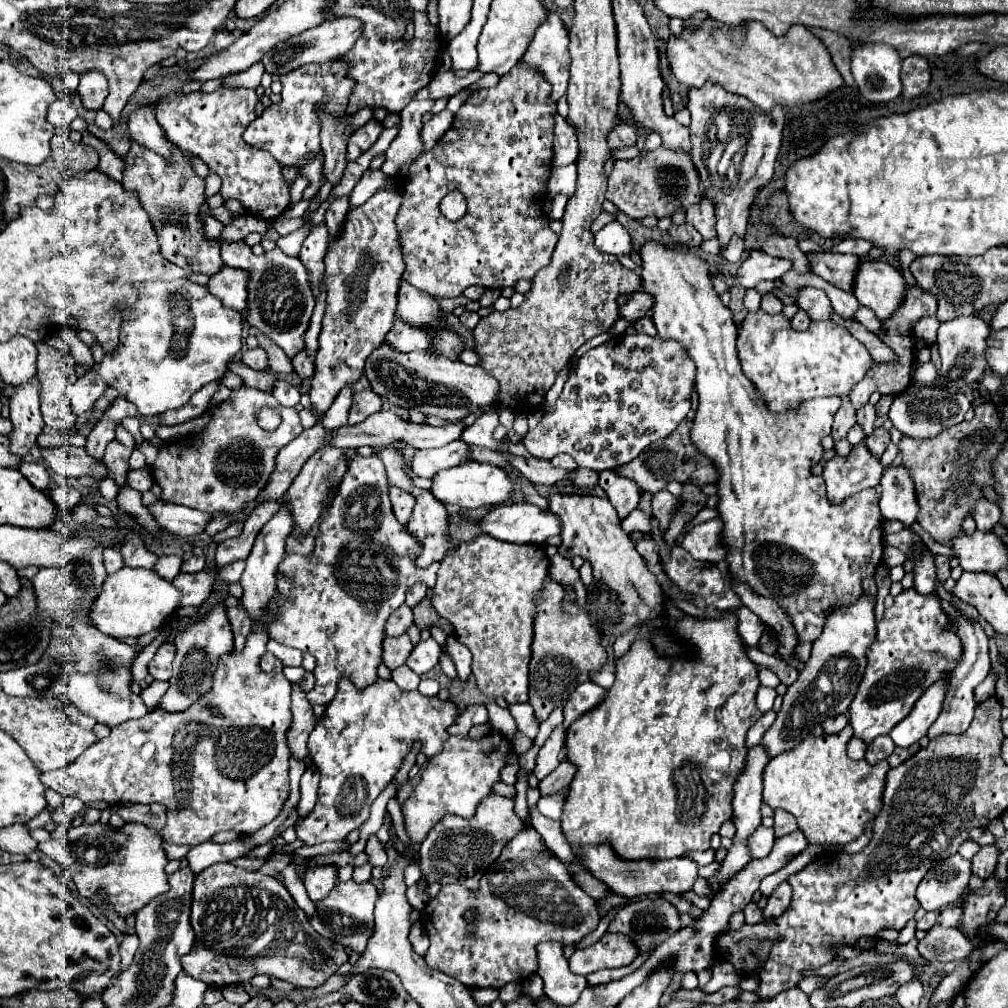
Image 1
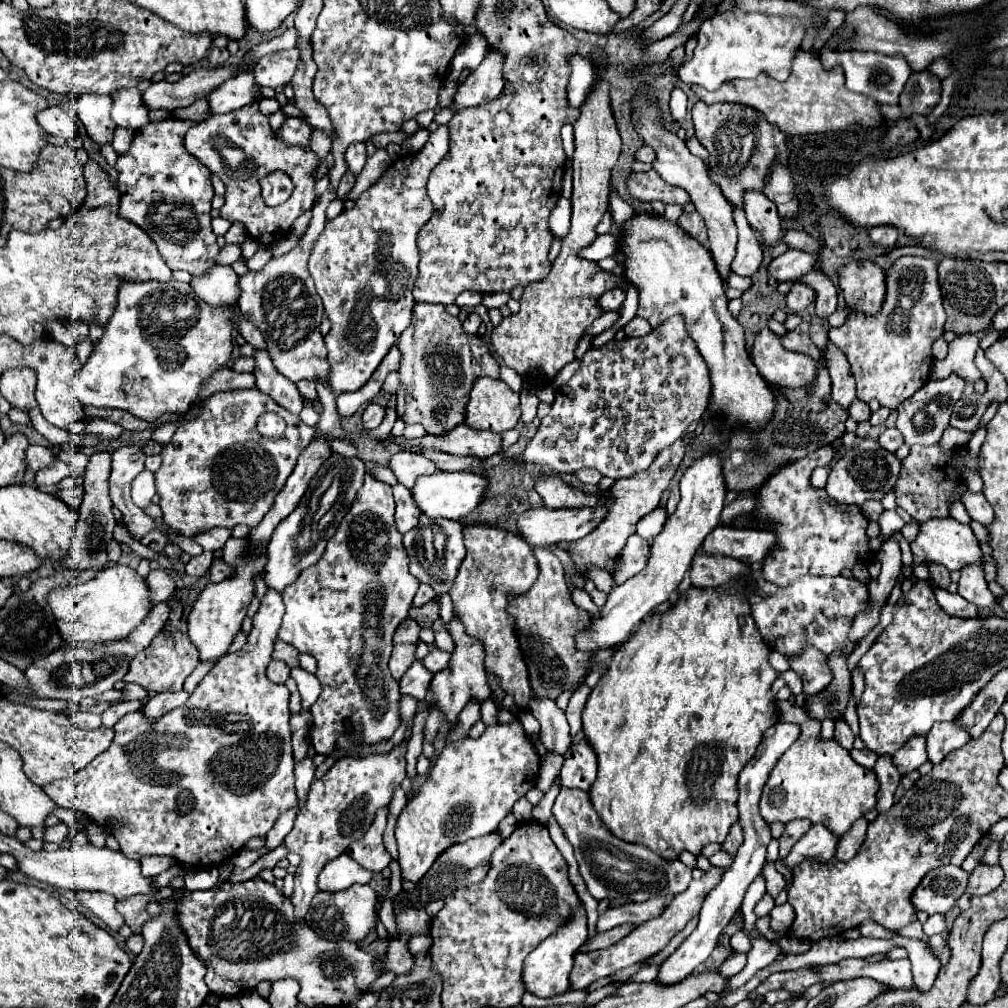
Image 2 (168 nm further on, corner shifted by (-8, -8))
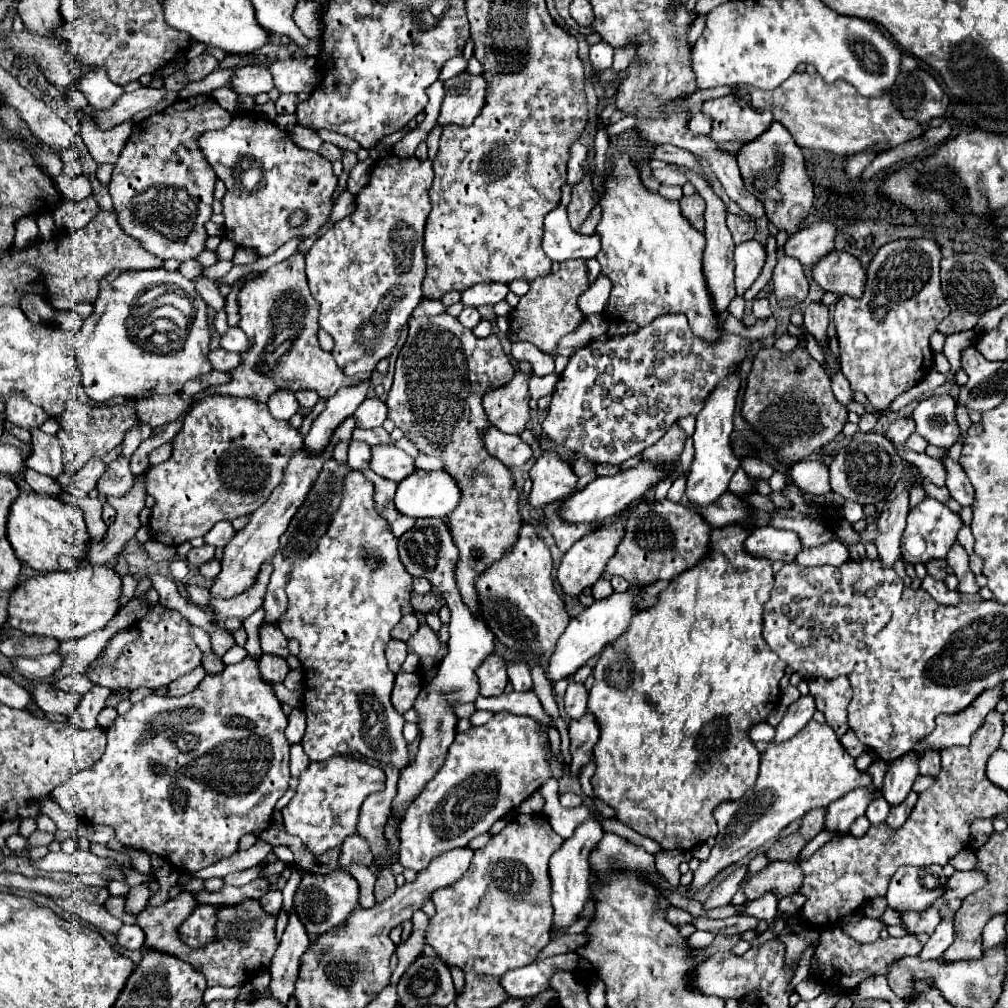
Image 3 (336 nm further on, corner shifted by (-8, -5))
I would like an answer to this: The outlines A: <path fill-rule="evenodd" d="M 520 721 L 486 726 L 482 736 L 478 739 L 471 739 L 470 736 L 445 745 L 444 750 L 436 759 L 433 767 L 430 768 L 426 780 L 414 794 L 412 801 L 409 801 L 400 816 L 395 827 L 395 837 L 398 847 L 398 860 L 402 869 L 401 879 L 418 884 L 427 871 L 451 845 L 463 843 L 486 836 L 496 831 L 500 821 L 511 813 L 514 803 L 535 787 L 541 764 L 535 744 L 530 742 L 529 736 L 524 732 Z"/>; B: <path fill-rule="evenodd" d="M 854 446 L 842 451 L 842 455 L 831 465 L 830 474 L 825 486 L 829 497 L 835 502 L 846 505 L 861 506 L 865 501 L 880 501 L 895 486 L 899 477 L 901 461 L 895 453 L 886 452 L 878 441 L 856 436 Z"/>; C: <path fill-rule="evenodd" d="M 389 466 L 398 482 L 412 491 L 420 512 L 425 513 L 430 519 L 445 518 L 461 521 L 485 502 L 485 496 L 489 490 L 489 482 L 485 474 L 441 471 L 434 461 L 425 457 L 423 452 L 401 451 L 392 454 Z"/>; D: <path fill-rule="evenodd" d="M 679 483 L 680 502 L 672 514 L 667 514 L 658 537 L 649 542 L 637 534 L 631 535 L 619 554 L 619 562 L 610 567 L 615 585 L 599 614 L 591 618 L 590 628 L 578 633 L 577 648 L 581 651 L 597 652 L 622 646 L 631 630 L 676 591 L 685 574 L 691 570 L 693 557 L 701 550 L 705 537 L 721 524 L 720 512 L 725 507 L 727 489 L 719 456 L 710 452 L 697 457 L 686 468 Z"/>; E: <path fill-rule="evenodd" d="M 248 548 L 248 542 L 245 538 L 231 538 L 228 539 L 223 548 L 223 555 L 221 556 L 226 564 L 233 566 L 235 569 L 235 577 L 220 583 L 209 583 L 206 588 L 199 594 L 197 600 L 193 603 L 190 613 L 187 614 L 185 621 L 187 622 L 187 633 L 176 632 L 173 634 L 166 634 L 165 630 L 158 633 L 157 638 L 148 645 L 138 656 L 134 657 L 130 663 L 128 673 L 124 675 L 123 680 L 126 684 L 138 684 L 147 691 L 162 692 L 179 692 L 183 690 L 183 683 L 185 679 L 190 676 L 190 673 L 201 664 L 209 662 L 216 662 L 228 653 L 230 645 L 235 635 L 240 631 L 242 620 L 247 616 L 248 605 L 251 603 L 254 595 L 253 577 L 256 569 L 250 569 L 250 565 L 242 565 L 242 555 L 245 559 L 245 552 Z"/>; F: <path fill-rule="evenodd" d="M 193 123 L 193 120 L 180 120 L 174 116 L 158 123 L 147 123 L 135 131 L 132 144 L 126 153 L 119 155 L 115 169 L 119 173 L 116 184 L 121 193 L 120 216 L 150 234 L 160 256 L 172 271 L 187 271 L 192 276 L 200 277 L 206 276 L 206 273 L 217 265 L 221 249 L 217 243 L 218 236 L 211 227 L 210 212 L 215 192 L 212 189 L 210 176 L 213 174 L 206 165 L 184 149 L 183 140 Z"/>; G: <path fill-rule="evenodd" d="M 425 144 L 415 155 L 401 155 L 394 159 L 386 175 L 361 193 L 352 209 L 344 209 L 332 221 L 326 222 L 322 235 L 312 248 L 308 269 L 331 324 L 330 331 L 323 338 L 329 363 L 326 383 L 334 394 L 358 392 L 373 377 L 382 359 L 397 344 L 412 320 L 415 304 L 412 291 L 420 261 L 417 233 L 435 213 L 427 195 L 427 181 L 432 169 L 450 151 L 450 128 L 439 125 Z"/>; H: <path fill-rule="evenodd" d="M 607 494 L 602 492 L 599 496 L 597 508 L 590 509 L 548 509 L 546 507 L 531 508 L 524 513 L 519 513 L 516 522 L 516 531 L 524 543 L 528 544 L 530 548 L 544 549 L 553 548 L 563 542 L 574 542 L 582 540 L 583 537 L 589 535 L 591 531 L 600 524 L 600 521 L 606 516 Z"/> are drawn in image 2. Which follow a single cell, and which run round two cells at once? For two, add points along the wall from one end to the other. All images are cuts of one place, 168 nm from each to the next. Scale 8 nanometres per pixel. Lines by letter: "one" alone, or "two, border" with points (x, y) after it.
A: one
B: one
C: two, border (440, 471), (422, 475), (410, 489)
D: two, border (651, 542), (649, 557), (645, 567), (624, 582), (615, 584)
E: two, border (187, 633), (186, 635), (190, 643), (197, 651), (200, 662)
F: one
G: one
H: one

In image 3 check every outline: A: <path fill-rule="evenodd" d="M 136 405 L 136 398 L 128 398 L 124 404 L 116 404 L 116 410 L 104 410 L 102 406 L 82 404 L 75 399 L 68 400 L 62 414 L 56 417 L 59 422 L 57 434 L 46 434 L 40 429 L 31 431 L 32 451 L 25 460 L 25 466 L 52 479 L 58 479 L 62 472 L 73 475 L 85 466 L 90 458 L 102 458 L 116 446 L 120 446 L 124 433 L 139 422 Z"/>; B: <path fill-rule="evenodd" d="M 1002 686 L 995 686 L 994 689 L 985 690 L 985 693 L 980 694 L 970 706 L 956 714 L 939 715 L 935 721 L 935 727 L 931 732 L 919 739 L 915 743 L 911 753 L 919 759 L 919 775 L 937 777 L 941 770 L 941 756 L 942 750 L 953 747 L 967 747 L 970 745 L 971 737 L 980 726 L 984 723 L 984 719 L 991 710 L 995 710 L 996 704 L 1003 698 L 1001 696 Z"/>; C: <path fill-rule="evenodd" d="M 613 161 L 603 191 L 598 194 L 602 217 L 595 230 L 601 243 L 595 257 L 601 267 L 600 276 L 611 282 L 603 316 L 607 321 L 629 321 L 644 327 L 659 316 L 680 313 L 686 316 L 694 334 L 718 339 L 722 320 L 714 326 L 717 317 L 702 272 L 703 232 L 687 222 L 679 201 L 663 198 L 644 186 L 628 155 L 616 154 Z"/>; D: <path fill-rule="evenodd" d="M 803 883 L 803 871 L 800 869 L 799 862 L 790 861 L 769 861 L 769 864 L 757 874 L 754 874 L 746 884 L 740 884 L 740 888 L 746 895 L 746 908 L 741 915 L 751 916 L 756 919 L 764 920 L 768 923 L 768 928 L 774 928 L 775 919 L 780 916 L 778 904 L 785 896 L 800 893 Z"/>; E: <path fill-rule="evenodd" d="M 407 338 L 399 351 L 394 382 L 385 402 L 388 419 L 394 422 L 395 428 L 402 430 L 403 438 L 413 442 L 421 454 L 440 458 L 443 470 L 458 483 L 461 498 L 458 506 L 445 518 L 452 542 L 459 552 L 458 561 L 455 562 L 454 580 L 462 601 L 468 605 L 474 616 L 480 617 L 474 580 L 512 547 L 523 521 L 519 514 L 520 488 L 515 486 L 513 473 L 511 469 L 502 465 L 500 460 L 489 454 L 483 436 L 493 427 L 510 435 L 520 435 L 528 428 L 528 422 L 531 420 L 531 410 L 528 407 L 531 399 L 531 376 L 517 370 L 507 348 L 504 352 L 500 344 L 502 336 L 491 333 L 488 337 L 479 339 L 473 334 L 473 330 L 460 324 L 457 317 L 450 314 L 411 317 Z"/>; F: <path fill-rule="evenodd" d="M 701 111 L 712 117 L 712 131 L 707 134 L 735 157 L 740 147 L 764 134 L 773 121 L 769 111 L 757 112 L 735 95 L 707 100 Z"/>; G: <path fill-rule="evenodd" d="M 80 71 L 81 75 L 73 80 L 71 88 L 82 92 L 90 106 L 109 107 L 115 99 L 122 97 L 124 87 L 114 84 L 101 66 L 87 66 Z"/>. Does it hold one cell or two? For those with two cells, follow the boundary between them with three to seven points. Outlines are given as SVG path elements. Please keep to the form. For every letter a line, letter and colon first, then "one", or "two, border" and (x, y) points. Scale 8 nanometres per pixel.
A: two, border (55, 435), (61, 449), (63, 471)
B: two, border (939, 753), (930, 749), (919, 759)
C: one
D: two, border (749, 901), (756, 900), (767, 892), (772, 893), (778, 901)
E: two, border (517, 370), (504, 385), (491, 389), (482, 398), (483, 409), (493, 426)
F: one
G: one

